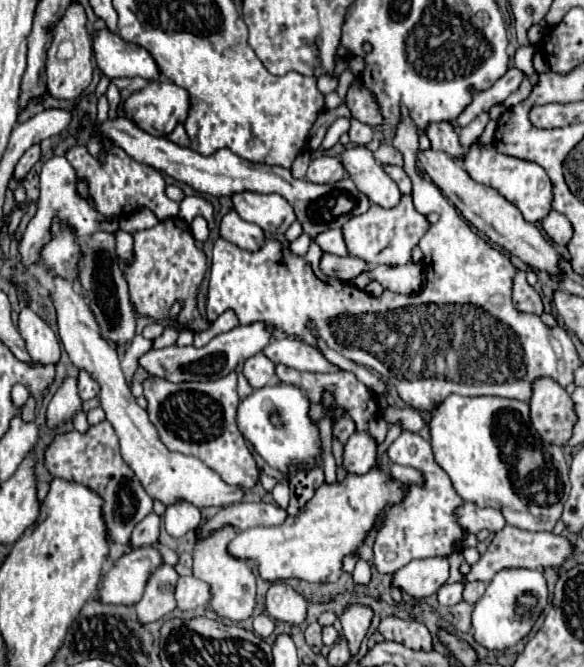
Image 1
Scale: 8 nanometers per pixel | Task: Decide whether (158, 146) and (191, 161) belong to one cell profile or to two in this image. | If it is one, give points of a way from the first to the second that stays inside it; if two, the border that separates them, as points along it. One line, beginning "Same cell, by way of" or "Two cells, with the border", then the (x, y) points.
Same cell, by way of (165, 147)

